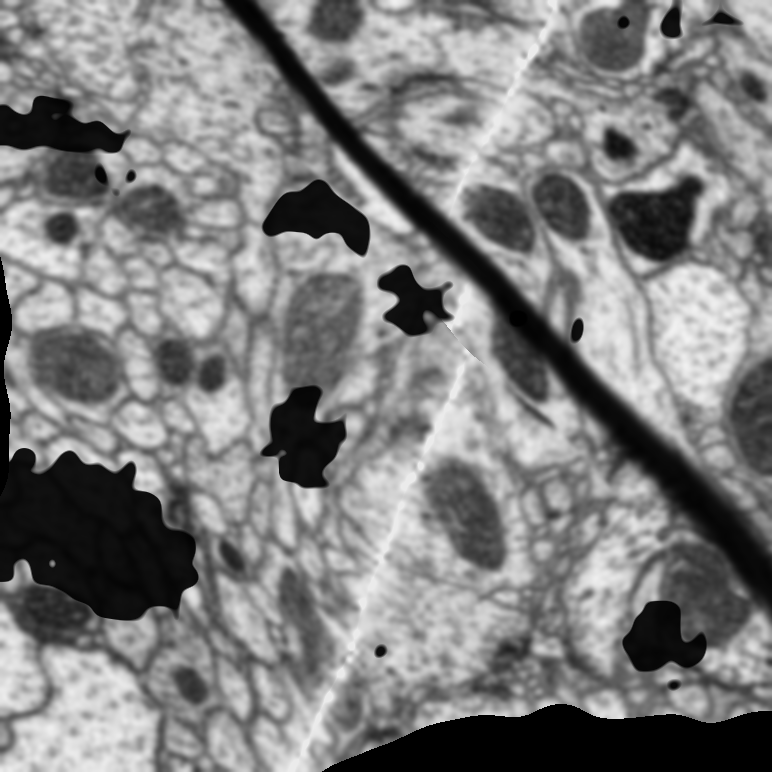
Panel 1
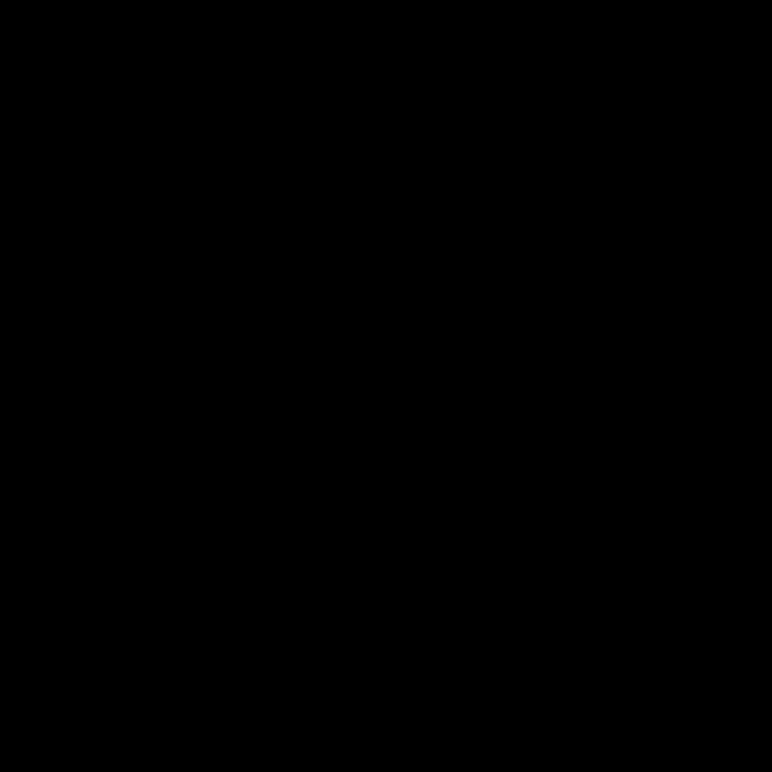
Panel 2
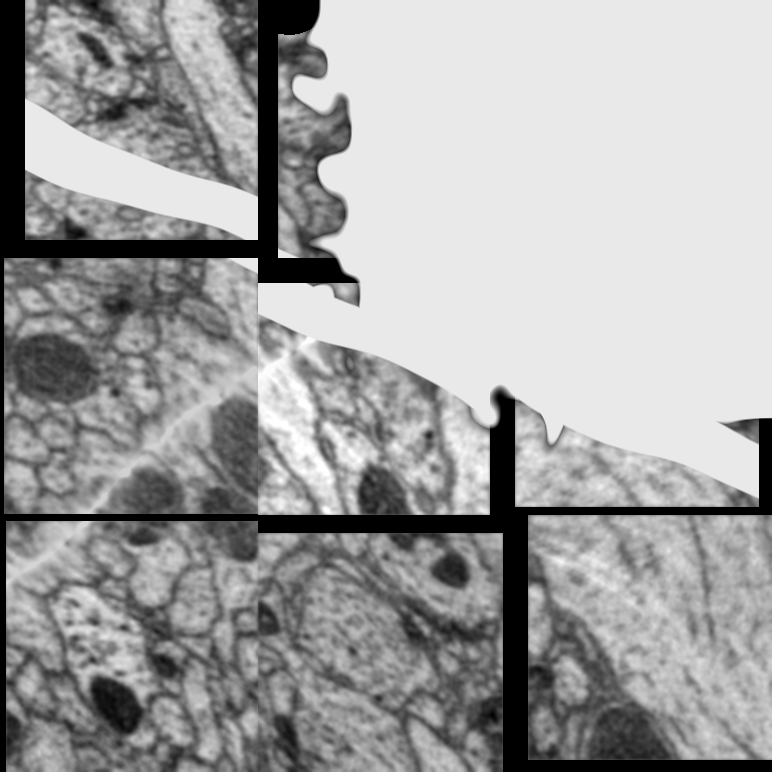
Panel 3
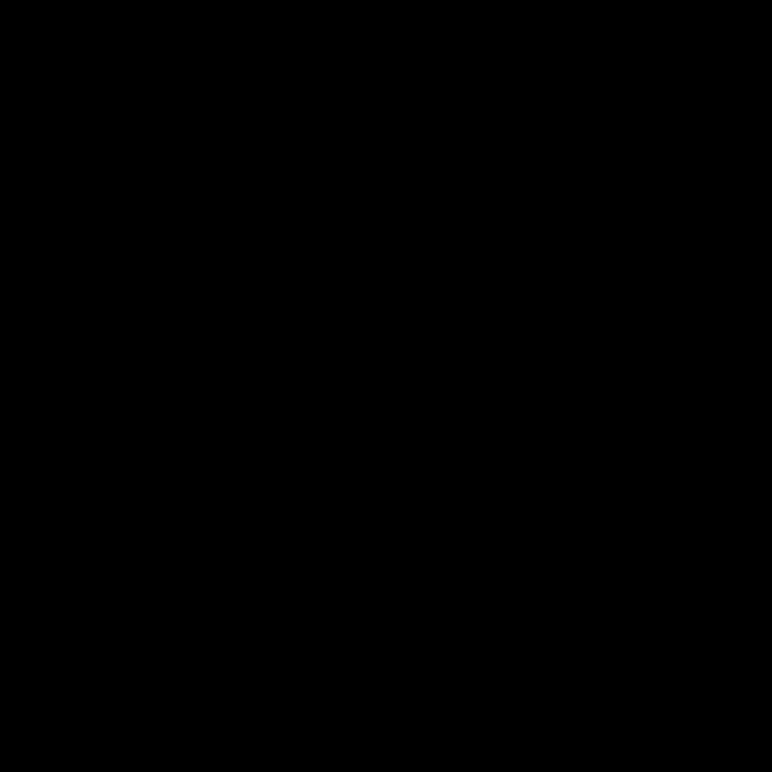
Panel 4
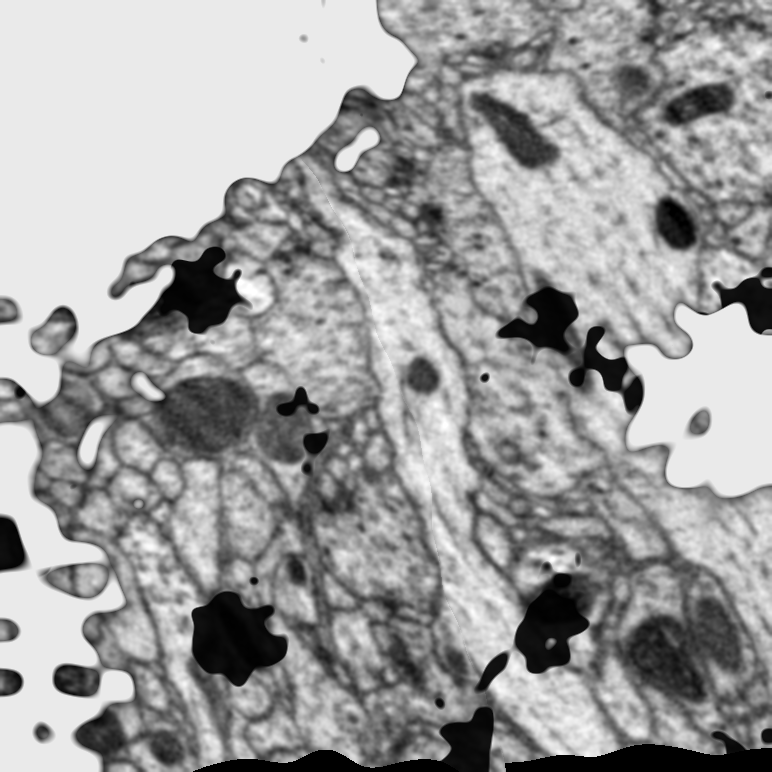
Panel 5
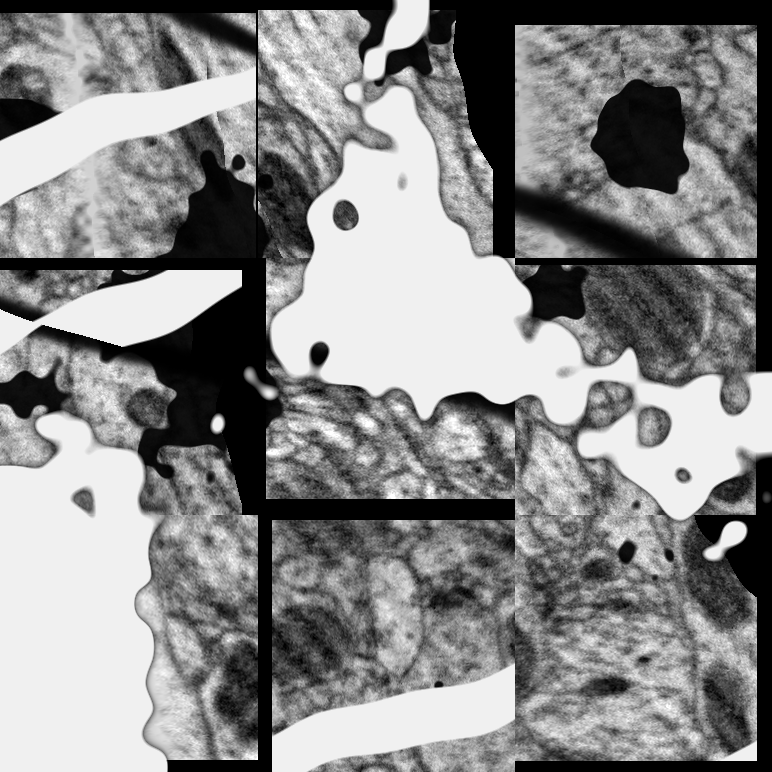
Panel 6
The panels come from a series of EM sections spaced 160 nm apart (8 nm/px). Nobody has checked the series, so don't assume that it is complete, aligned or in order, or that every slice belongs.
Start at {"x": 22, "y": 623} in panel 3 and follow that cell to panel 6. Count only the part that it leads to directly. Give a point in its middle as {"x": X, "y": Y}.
{"x": 553, "y": 474}

